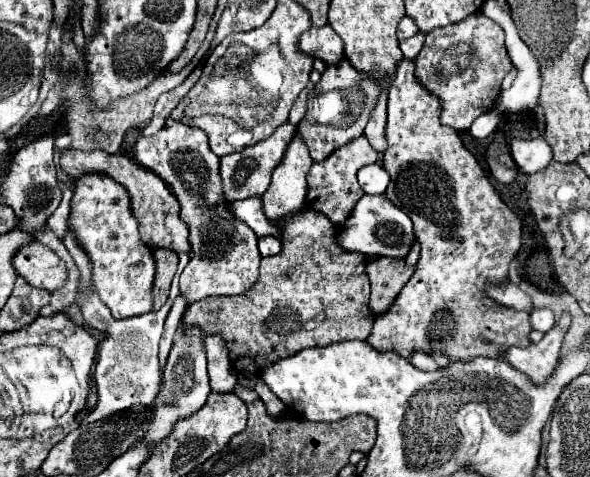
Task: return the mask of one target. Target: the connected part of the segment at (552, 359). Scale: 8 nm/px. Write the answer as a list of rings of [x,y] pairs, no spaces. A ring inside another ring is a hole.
[[[563,315],[561,321],[539,343],[531,343],[529,347],[509,347],[501,355],[501,359],[513,369],[527,375],[533,383],[545,385],[559,361],[559,351],[567,325],[569,315]]]

